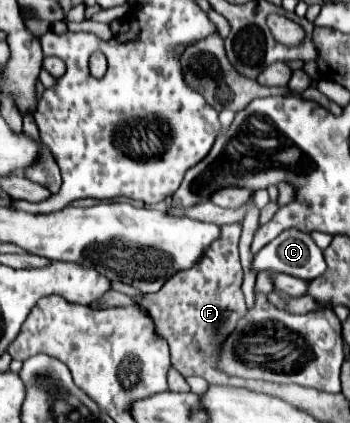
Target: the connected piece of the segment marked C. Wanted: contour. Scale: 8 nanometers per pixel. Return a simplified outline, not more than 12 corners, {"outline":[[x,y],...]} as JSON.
{"outline":[[285,229],[253,261],[305,281],[325,271],[305,231]]}

